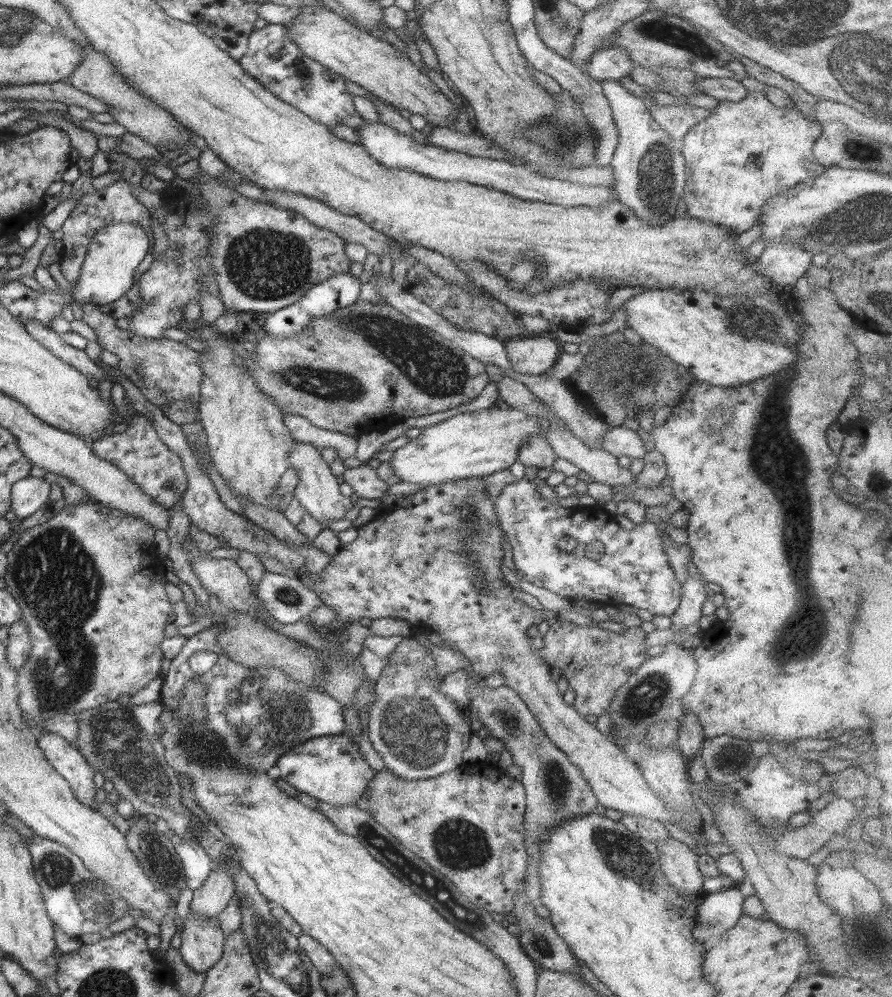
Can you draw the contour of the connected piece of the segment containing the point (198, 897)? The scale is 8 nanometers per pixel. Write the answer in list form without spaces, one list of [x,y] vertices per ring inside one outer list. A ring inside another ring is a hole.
[[[220,865],[210,872],[206,882],[194,890],[194,899],[190,909],[195,915],[214,918],[226,908],[230,899],[235,896],[234,878]]]

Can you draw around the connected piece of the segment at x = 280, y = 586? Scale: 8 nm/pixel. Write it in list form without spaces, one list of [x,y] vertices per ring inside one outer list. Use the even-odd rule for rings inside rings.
[[[265,571],[257,584],[257,594],[278,622],[294,624],[305,620],[309,614],[323,605],[320,597],[298,577],[288,577]]]

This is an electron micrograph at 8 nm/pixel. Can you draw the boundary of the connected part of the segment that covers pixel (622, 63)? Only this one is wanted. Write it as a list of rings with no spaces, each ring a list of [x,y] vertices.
[[[611,46],[596,51],[592,55],[590,63],[584,65],[582,69],[590,78],[598,82],[606,79],[620,80],[624,76],[629,76],[636,66],[630,57],[626,49]]]

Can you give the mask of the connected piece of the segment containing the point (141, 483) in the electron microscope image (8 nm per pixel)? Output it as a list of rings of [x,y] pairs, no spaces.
[[[144,416],[127,419],[128,429],[122,433],[113,433],[93,442],[92,452],[98,458],[114,464],[124,471],[129,479],[149,494],[158,504],[170,509],[184,496],[187,476],[182,459],[170,450],[154,430],[153,424]]]

